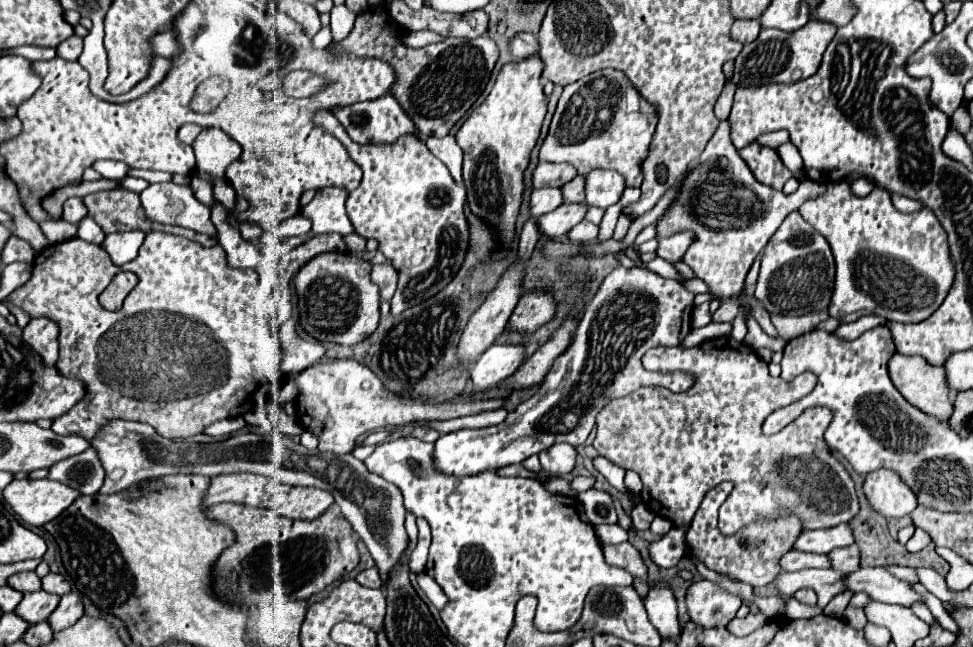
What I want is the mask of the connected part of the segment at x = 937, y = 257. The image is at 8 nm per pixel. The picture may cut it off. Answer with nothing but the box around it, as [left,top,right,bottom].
[798,182,954,322]

